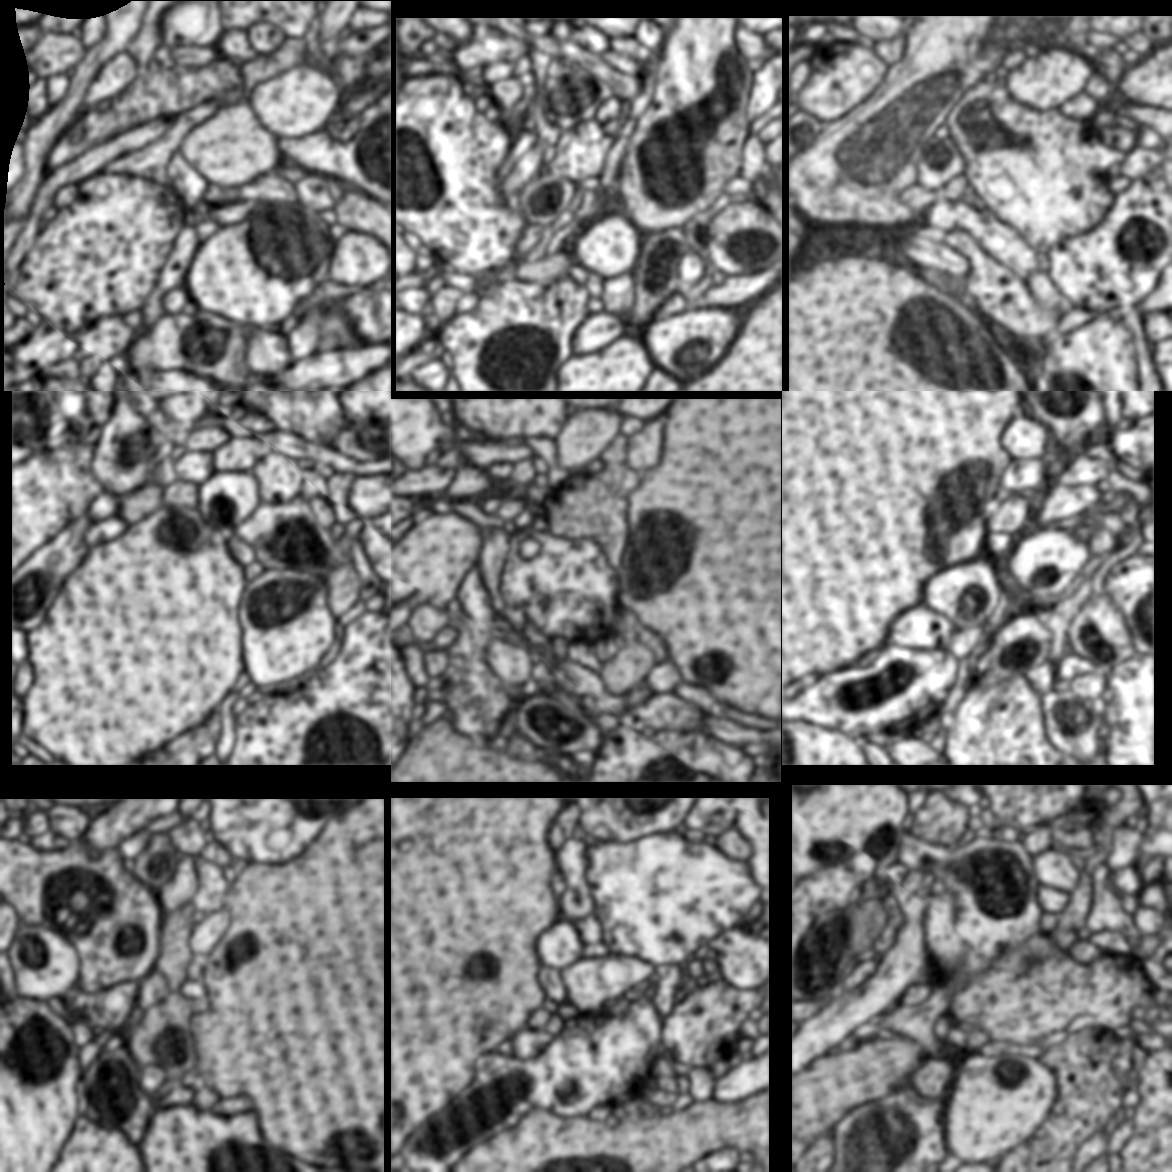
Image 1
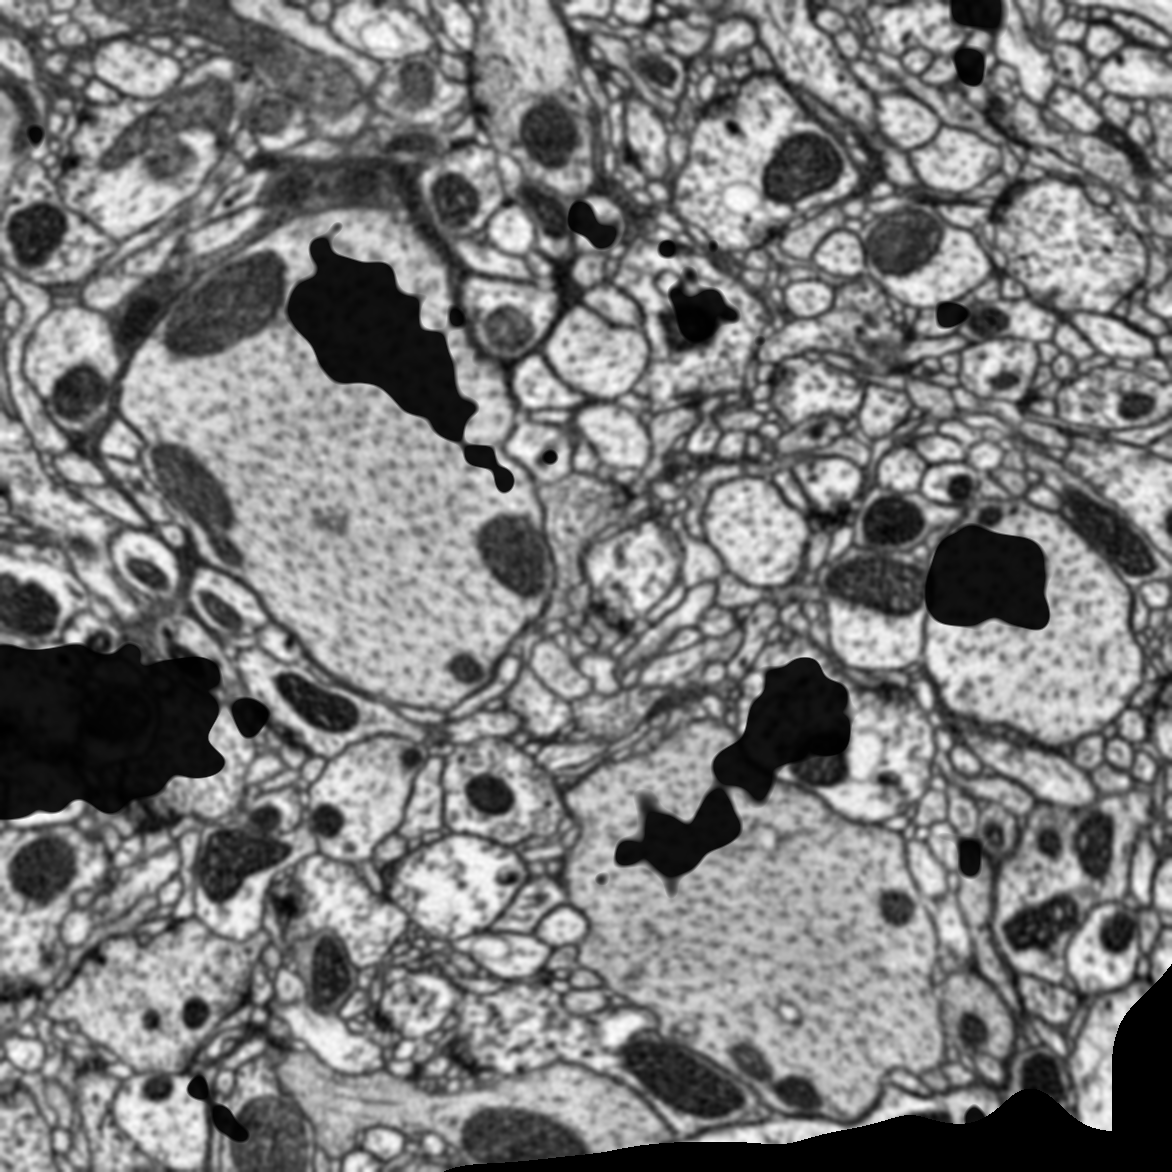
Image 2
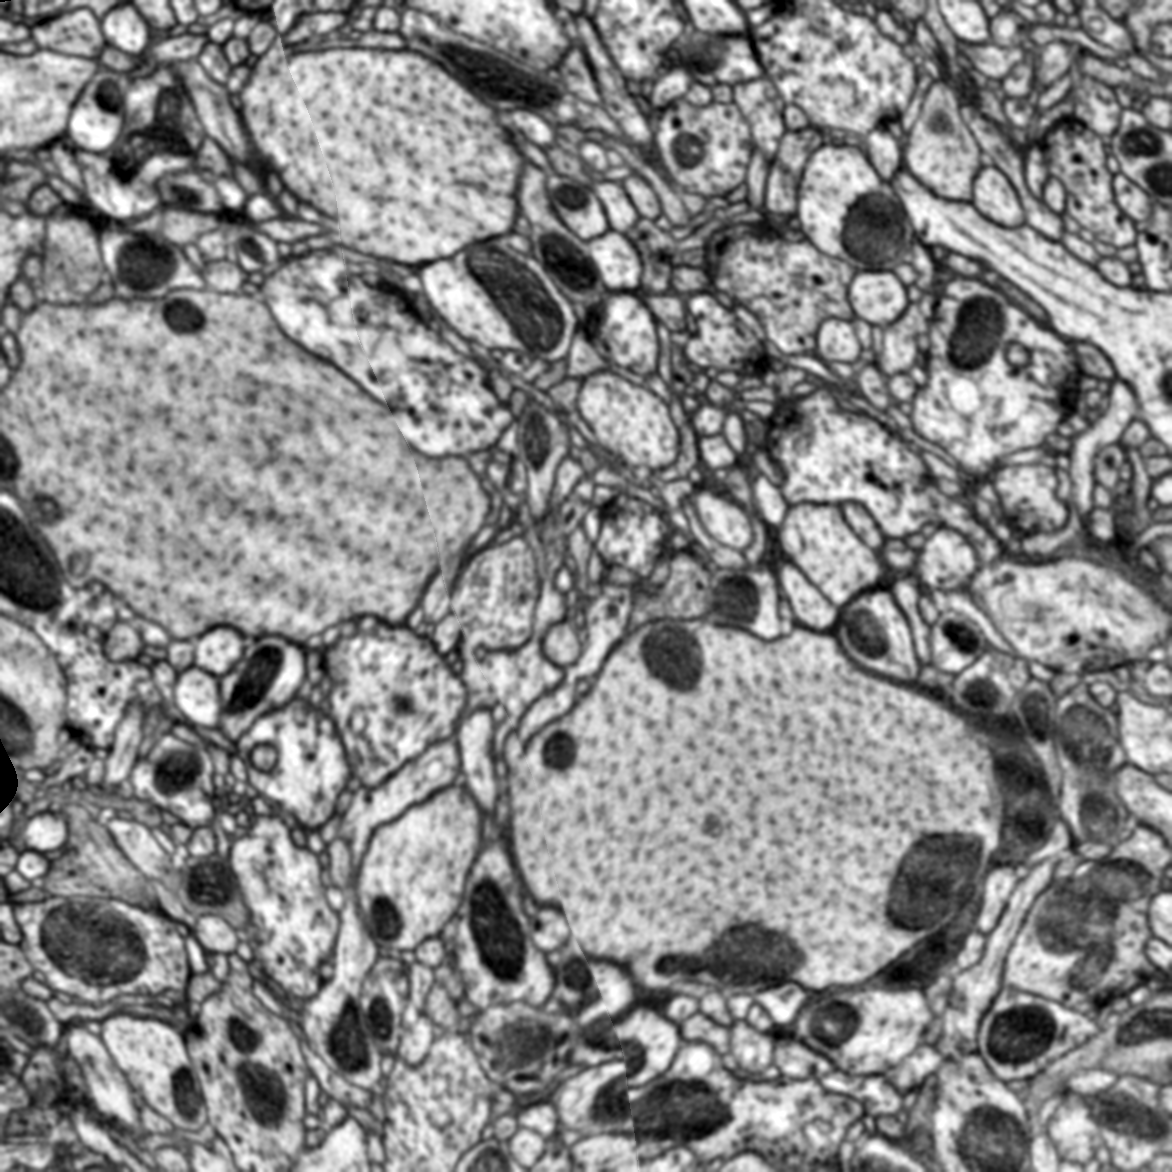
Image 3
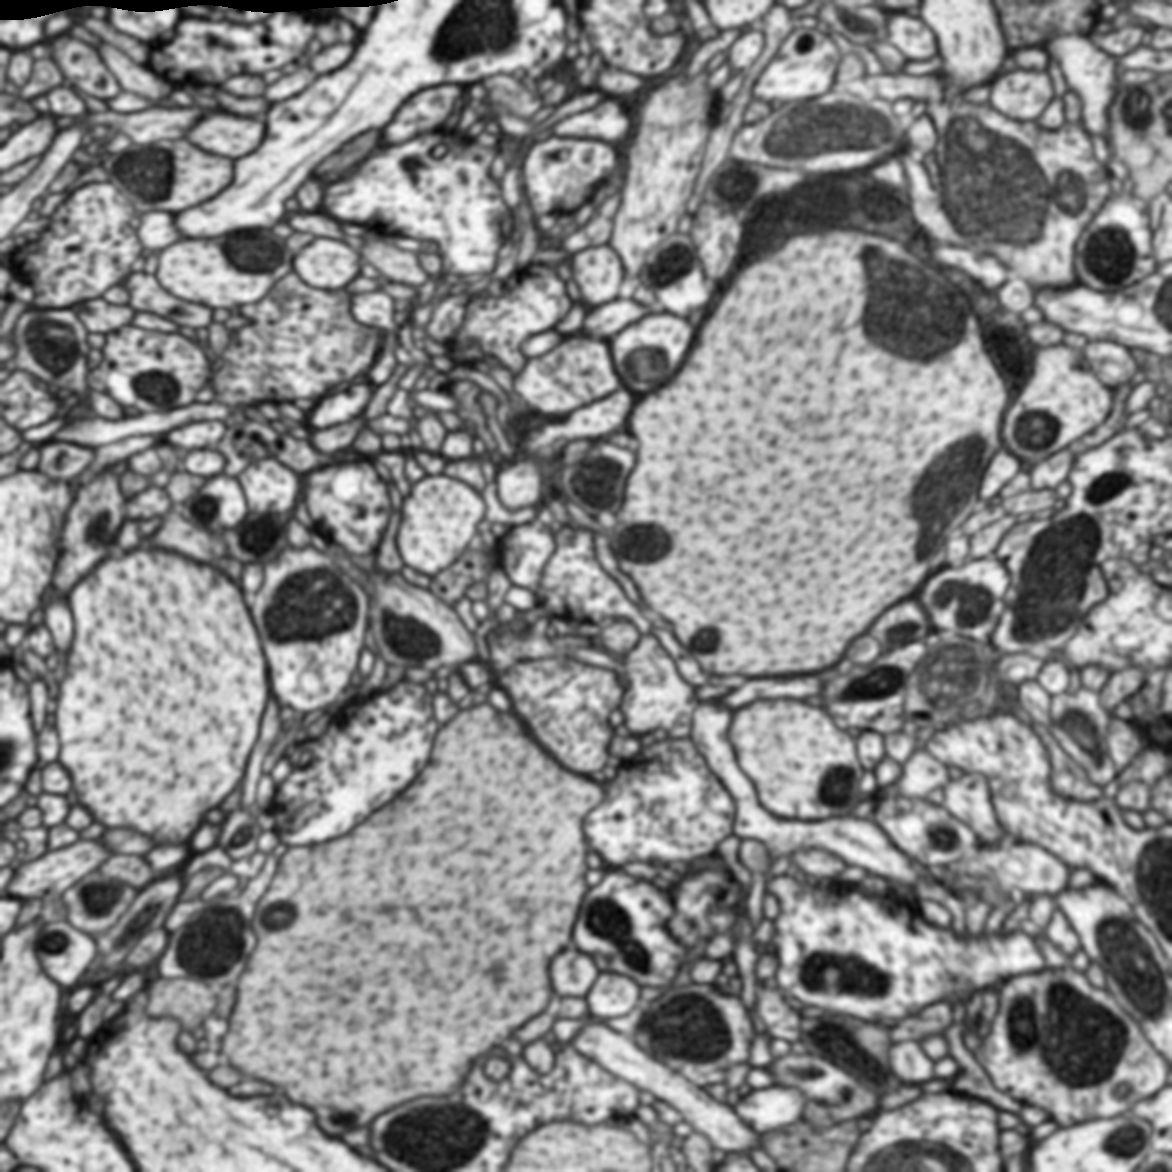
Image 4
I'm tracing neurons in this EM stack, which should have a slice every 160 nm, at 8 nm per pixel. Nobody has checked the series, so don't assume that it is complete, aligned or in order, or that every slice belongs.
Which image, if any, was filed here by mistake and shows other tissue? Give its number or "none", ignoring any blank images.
none

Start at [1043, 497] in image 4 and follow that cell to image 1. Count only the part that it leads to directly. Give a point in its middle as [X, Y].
[1085, 470]

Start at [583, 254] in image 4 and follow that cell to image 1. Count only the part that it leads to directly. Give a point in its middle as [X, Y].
[610, 247]

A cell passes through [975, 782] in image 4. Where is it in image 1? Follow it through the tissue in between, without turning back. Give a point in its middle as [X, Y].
[908, 754]

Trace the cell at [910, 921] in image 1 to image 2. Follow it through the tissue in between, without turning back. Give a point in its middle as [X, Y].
[328, 1036]

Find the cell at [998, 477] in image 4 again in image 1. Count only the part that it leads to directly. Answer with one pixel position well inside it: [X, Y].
[1023, 438]

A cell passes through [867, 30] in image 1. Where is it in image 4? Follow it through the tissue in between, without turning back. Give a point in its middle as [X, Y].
[909, 35]

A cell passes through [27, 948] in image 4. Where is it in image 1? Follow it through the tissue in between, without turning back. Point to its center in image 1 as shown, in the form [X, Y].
[28, 1107]

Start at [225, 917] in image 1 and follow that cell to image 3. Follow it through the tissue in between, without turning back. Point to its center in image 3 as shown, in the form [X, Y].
[224, 277]

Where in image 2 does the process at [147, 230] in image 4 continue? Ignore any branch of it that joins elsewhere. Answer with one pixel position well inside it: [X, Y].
[965, 216]

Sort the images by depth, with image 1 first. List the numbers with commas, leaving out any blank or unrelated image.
1, 2, 3, 4

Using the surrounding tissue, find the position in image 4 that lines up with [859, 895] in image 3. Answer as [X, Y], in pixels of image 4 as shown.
[908, 398]

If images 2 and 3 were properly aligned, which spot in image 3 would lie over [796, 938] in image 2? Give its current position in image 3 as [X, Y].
[165, 428]

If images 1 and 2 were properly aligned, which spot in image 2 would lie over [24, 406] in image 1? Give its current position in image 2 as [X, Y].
[1135, 396]

